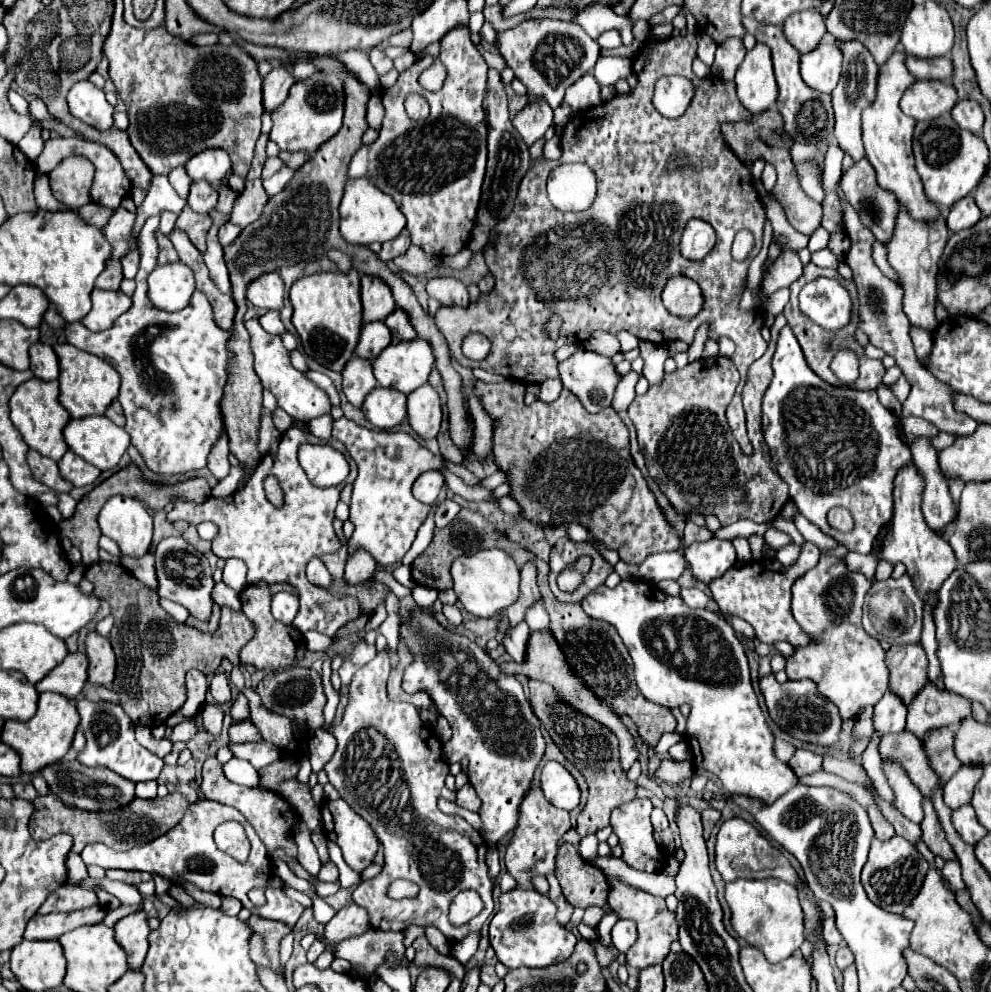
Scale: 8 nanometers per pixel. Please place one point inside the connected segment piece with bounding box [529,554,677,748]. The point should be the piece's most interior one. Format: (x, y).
(593, 649)

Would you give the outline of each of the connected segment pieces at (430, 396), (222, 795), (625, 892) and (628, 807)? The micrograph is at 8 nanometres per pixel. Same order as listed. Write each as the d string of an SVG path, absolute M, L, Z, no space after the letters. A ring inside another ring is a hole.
M423 384L407 396L409 424L421 438L435 438L441 428L441 400L431 384Z
M209 758L203 764L201 790L203 790L203 794L205 794L207 800L223 802L223 804L229 804L229 806L237 808L247 818L247 822L253 826L253 830L259 834L259 838L267 846L269 854L273 854L275 848L285 848L287 854L295 858L297 846L295 846L295 840L291 836L293 836L293 828L295 828L297 820L293 816L293 810L289 808L289 804L281 796L277 796L277 794L273 794L273 792L269 792L265 788L245 788L245 786L239 786L239 784L233 784L229 780L225 780L221 762L217 758Z
M607 876L607 882L609 882L607 902L609 902L611 910L617 912L619 918L635 920L637 930L639 930L639 940L627 952L627 964L633 968L639 968L639 970L653 966L653 964L661 964L665 960L665 956L669 954L671 942L679 938L679 924L677 924L675 916L667 910L665 900L659 896L653 896L649 892L643 892L639 888L633 888L613 876Z
M647 798L631 800L613 810L611 826L623 848L621 858L637 870L656 873L661 871L660 863L665 864L666 857L653 838L653 826L649 822L651 808Z

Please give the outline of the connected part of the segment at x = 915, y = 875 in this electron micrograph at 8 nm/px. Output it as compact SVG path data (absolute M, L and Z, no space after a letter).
M895 834L887 842L873 838L871 850L869 850L869 860L861 874L861 882L863 882L863 888L865 888L867 896L871 898L871 902L875 902L879 908L883 908L887 912L903 914L903 910L917 896L927 870L929 870L929 864L915 850L915 846L911 842L907 842L903 836Z

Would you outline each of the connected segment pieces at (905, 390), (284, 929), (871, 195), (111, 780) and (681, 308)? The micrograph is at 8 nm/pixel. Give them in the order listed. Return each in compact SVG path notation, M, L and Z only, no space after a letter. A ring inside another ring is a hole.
M901 376L901 378L891 386L891 390L893 390L893 394L895 394L901 402L905 402L907 396L909 396L909 382L905 380L905 376Z
M255 914L249 918L249 924L265 940L265 950L267 950L267 956L271 960L271 968L279 970L279 942L283 936L287 936L287 932L291 932L291 926L287 926L285 922L265 920L265 918L259 918Z
M861 160L853 164L841 176L841 188L845 196L849 196L849 204L853 204L853 208L861 214L861 222L877 236L881 244L887 244L895 230L899 204L893 196L885 196L885 192L877 188L869 162Z
M59 760L55 764L49 764L41 770L41 776L45 778L51 794L59 796L63 800L63 804L77 808L77 810L83 810L83 812L117 810L117 808L131 804L131 800L135 798L135 784L133 782L117 776L115 772L111 772L107 768L87 768L87 766L79 764L77 760L73 760L73 762Z
M677 276L671 278L663 290L663 304L665 308L681 318L693 318L703 310L703 292L697 282Z

